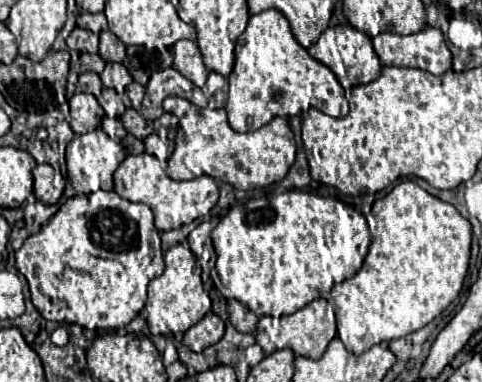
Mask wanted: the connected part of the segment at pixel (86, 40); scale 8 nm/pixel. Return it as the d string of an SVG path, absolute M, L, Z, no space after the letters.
M75 27L66 39L66 44L69 50L77 50L81 53L98 53L99 35Z

